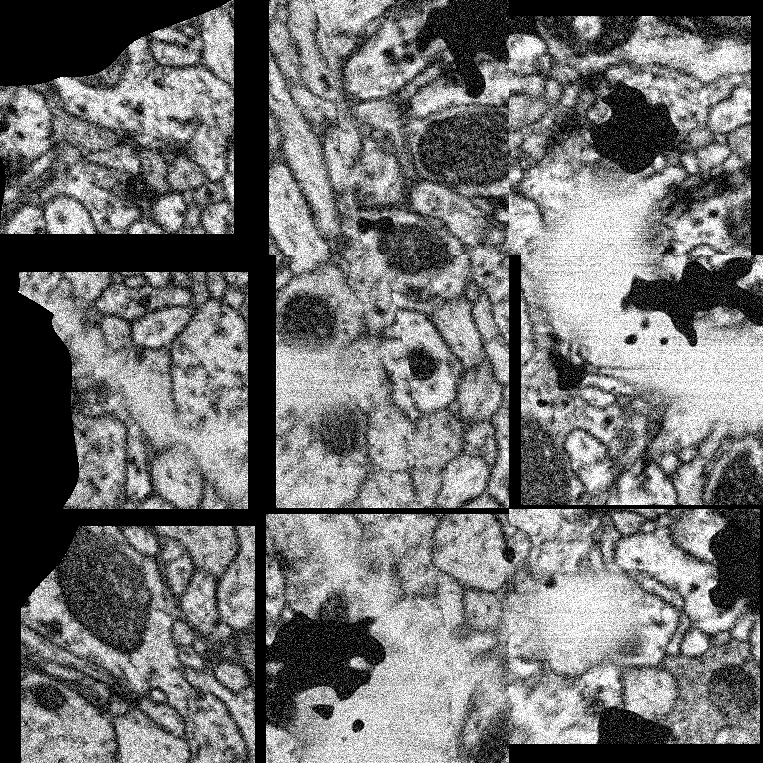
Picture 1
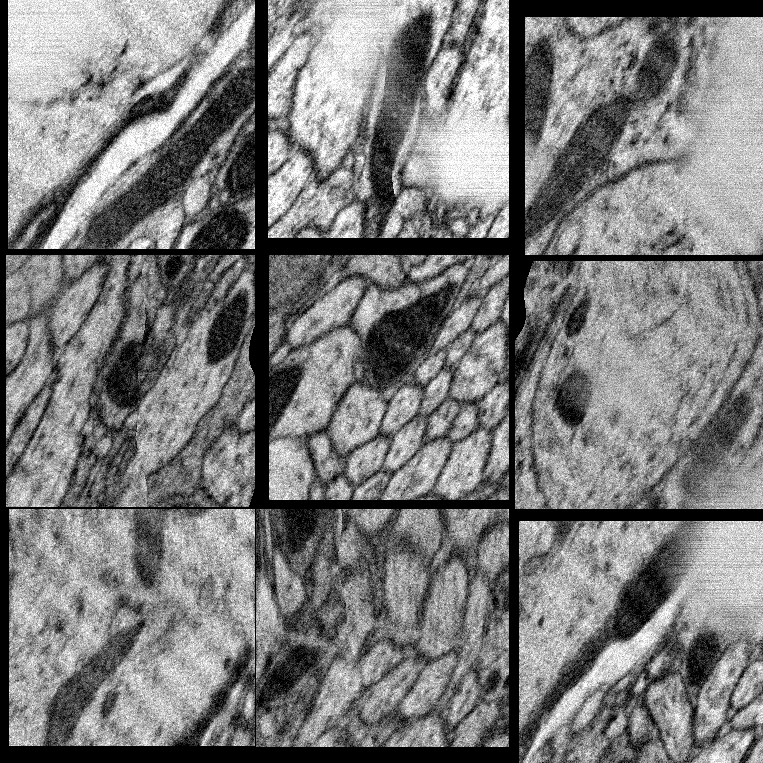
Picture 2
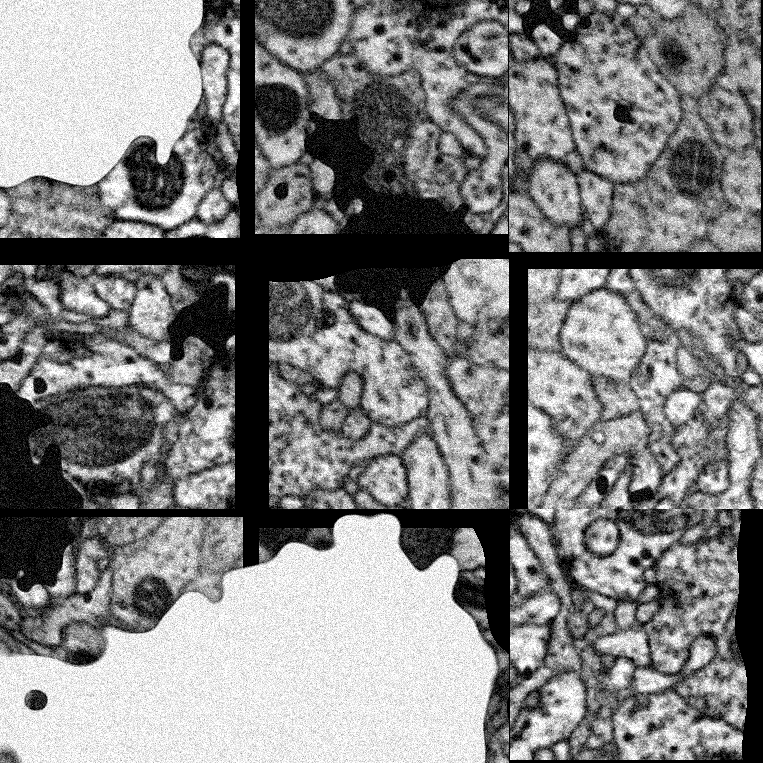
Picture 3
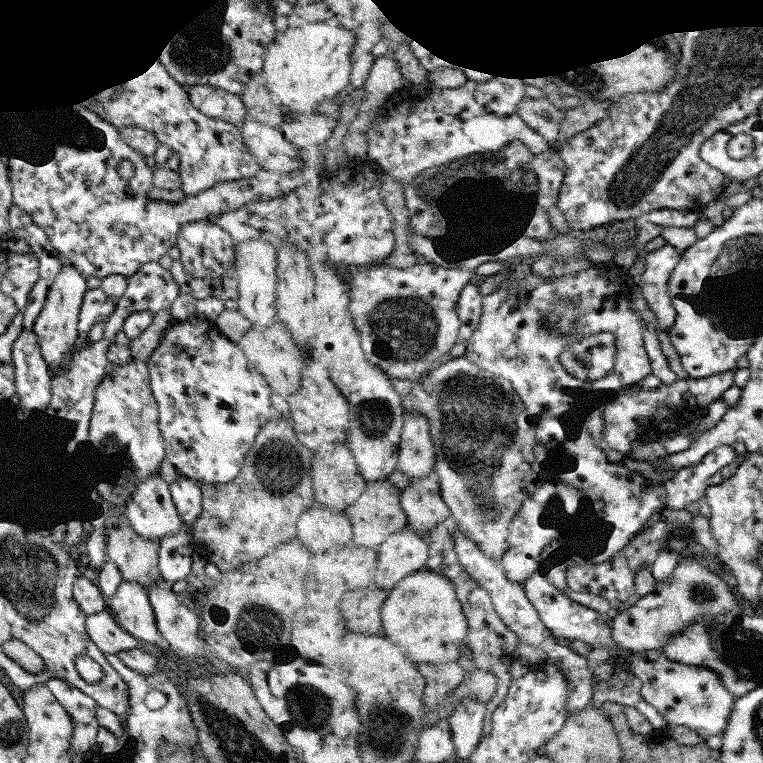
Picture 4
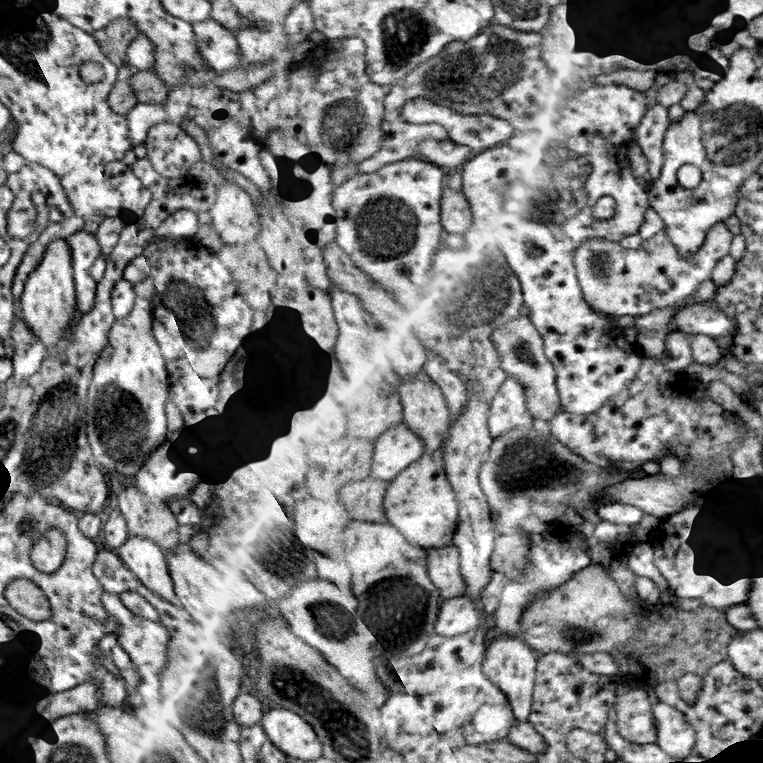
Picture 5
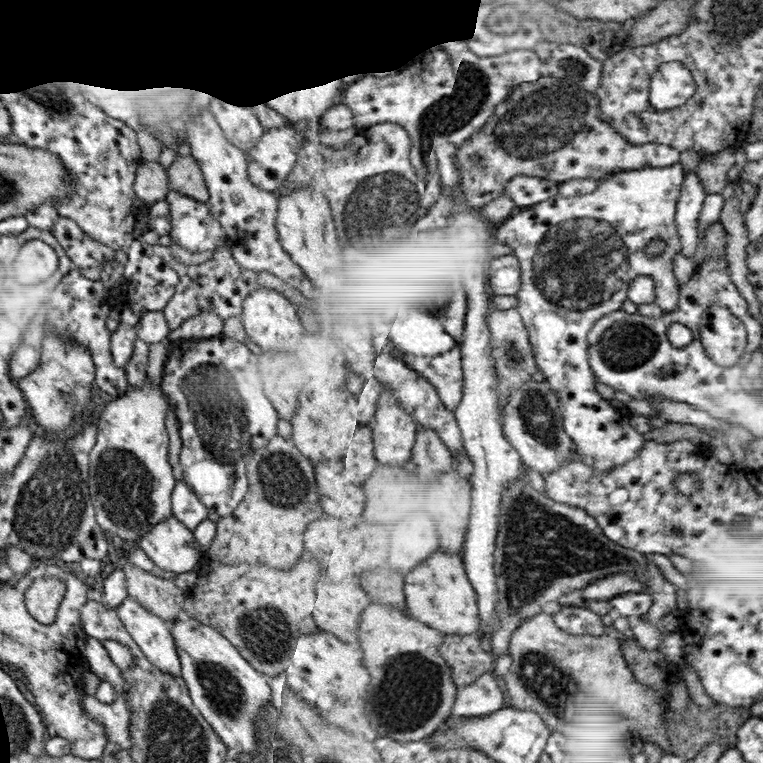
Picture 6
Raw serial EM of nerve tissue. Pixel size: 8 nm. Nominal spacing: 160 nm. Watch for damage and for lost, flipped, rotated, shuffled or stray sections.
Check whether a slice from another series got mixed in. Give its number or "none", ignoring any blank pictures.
2

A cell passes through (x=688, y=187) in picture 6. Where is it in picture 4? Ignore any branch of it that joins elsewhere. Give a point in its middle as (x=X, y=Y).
(x=660, y=267)

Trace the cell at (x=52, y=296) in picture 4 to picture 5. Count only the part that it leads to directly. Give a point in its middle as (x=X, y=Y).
(x=48, y=302)

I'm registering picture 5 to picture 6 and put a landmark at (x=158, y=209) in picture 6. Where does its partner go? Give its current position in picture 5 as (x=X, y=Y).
(x=125, y=124)

